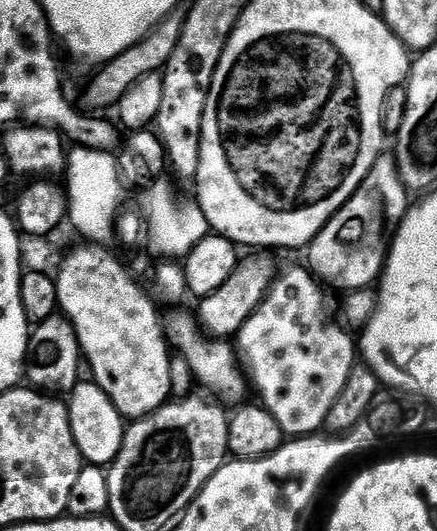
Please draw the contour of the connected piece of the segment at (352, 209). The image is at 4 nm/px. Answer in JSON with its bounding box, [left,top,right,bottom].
[308,153,410,293]

